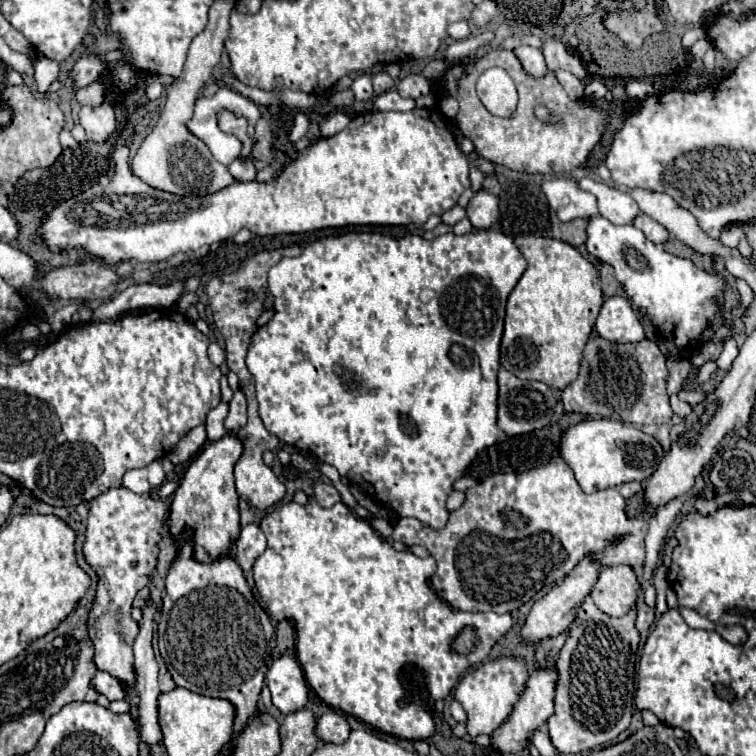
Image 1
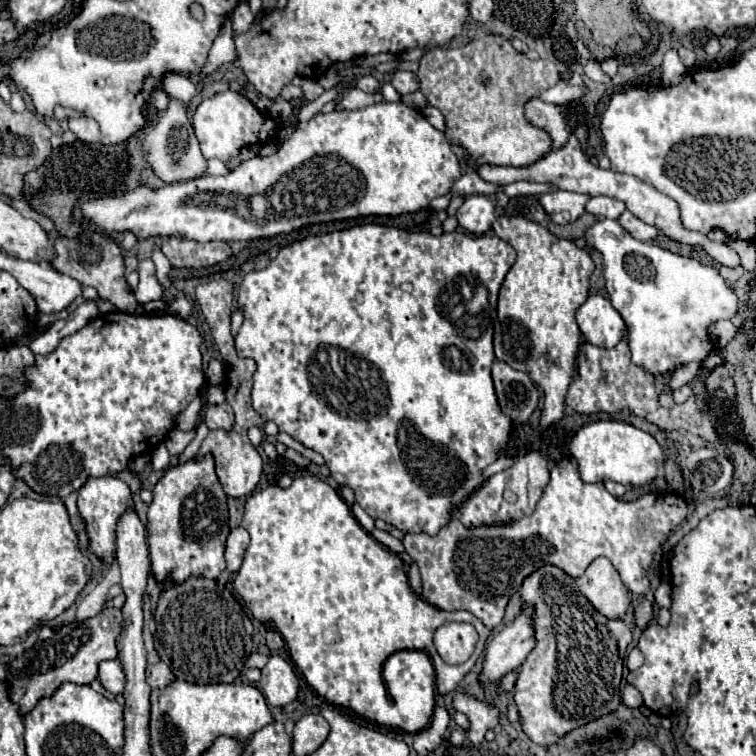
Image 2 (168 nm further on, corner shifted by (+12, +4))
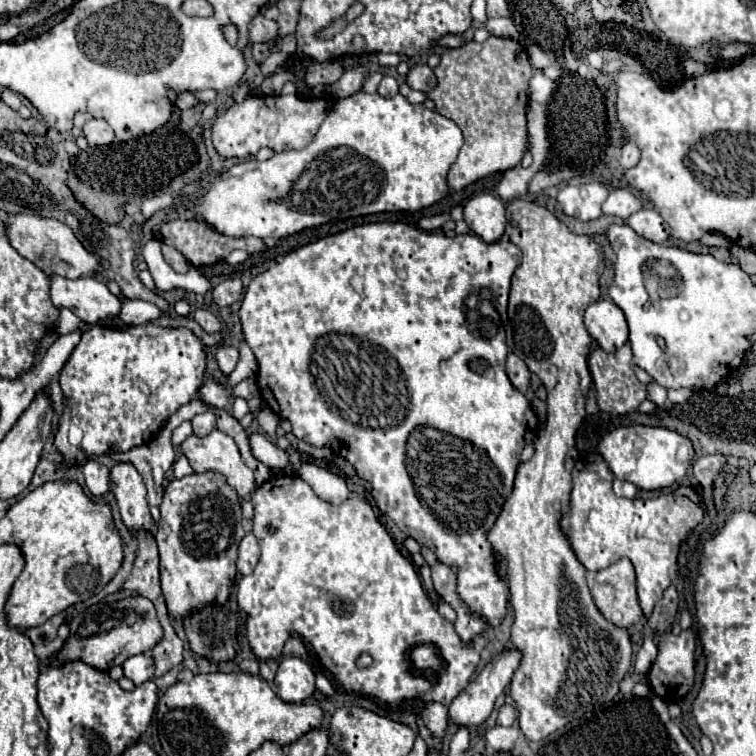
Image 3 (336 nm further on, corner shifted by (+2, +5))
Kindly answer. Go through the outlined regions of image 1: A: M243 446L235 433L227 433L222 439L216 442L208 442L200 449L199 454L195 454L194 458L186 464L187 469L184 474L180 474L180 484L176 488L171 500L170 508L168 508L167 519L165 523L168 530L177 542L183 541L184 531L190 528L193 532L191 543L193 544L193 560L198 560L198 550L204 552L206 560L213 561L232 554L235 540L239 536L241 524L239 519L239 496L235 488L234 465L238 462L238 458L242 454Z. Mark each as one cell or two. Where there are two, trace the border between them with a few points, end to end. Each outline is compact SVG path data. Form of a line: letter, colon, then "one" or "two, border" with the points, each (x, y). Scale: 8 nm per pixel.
A: one

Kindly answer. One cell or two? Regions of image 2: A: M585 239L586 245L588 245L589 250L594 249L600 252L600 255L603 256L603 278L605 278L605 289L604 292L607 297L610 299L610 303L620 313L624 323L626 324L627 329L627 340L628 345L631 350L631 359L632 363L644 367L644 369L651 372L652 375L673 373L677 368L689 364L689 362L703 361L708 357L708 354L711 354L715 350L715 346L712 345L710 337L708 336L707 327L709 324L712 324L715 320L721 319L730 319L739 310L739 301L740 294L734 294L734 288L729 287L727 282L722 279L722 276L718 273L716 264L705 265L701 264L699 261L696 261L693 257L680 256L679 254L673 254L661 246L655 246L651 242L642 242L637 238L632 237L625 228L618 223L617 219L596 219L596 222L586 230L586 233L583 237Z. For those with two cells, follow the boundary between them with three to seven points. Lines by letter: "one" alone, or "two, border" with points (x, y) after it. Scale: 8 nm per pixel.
A: one

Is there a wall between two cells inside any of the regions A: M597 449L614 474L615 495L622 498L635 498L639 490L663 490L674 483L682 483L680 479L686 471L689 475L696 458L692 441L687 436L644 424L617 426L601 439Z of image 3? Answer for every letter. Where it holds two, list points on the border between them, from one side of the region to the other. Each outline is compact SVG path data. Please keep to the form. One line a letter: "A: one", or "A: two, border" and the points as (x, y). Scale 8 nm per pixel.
A: two, border (615, 478), (628, 480), (639, 489)

